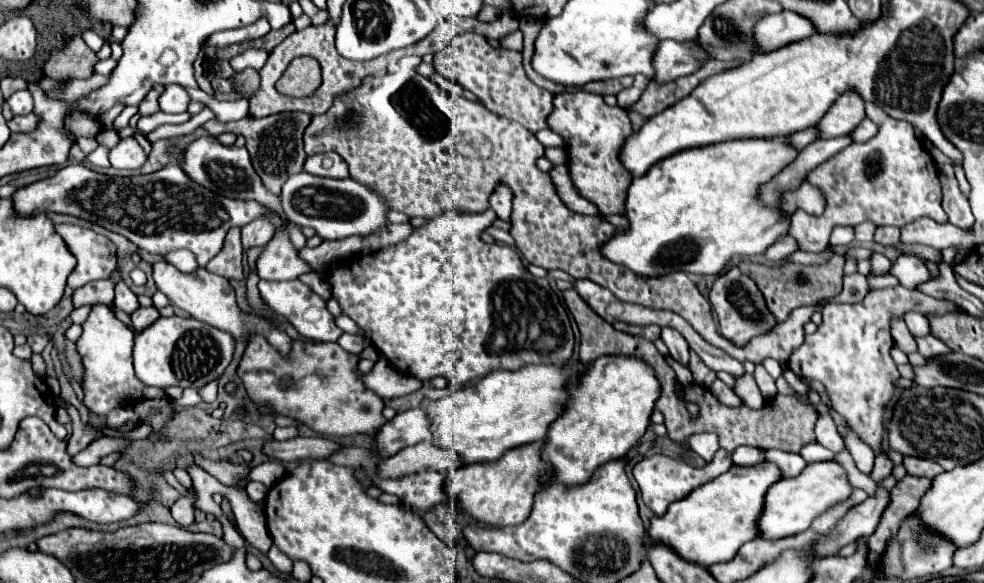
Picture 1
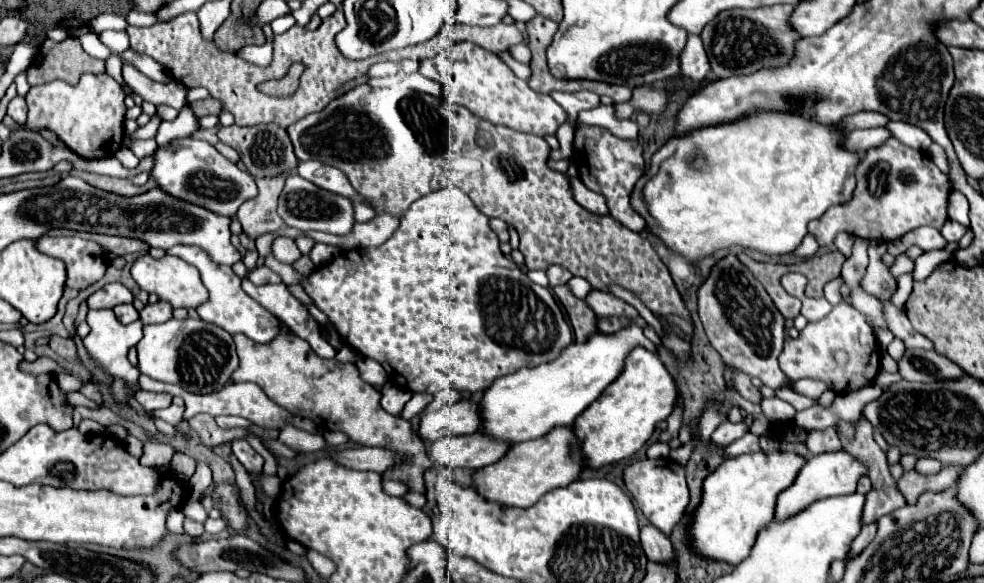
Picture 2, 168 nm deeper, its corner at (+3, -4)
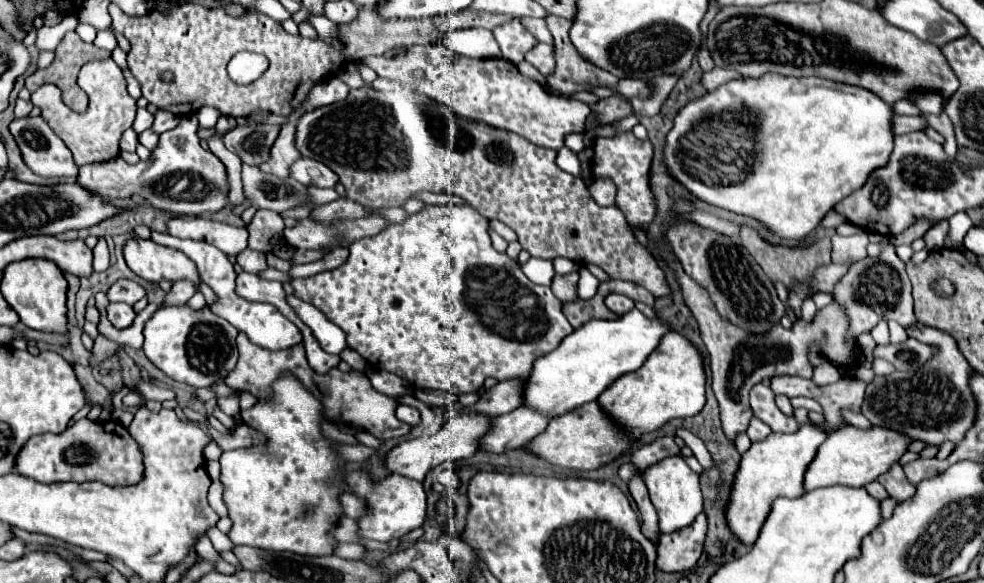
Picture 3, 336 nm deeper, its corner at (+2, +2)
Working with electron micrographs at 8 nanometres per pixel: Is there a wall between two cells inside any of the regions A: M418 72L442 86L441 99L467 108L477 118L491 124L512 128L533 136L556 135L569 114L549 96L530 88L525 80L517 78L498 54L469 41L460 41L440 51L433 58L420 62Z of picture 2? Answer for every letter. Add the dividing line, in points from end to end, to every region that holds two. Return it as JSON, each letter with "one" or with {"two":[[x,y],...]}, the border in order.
{"A":"one"}

